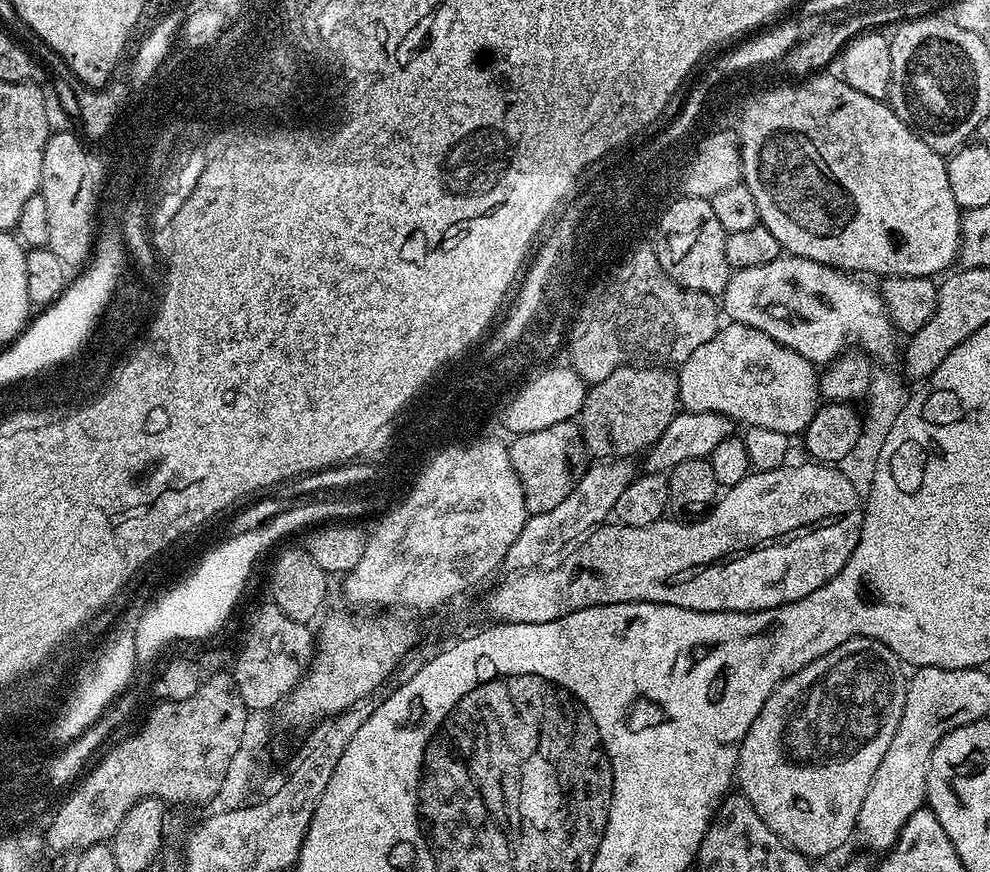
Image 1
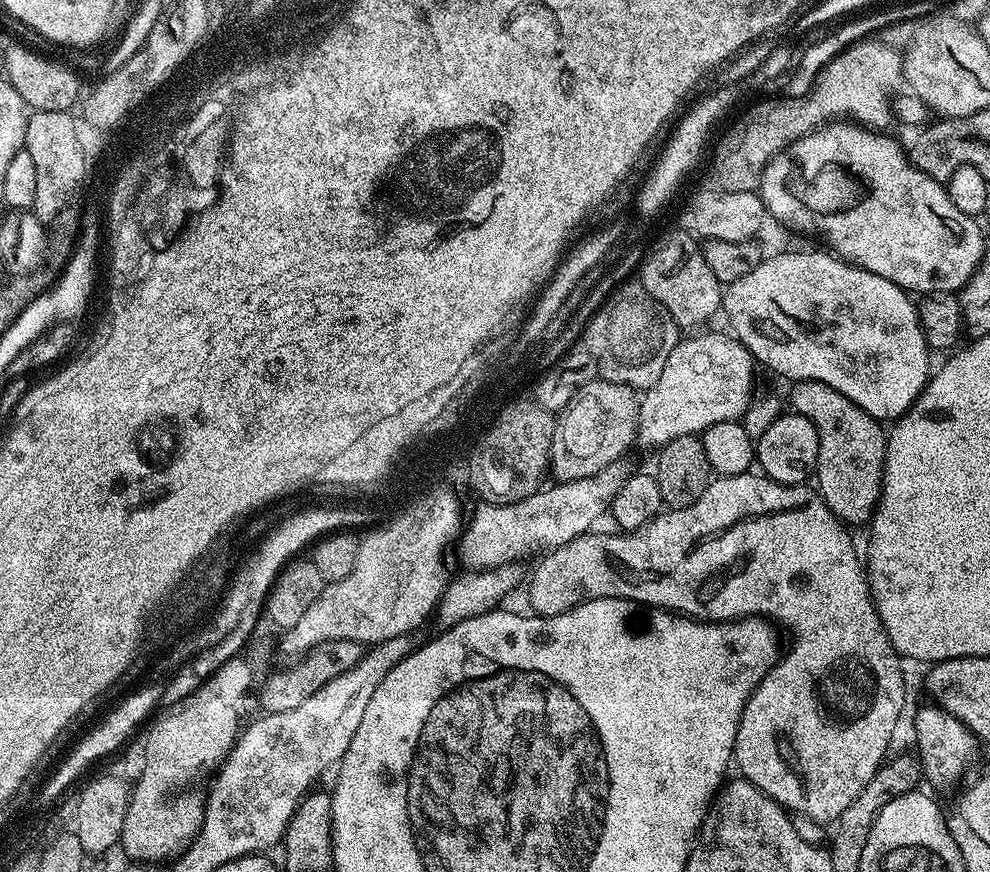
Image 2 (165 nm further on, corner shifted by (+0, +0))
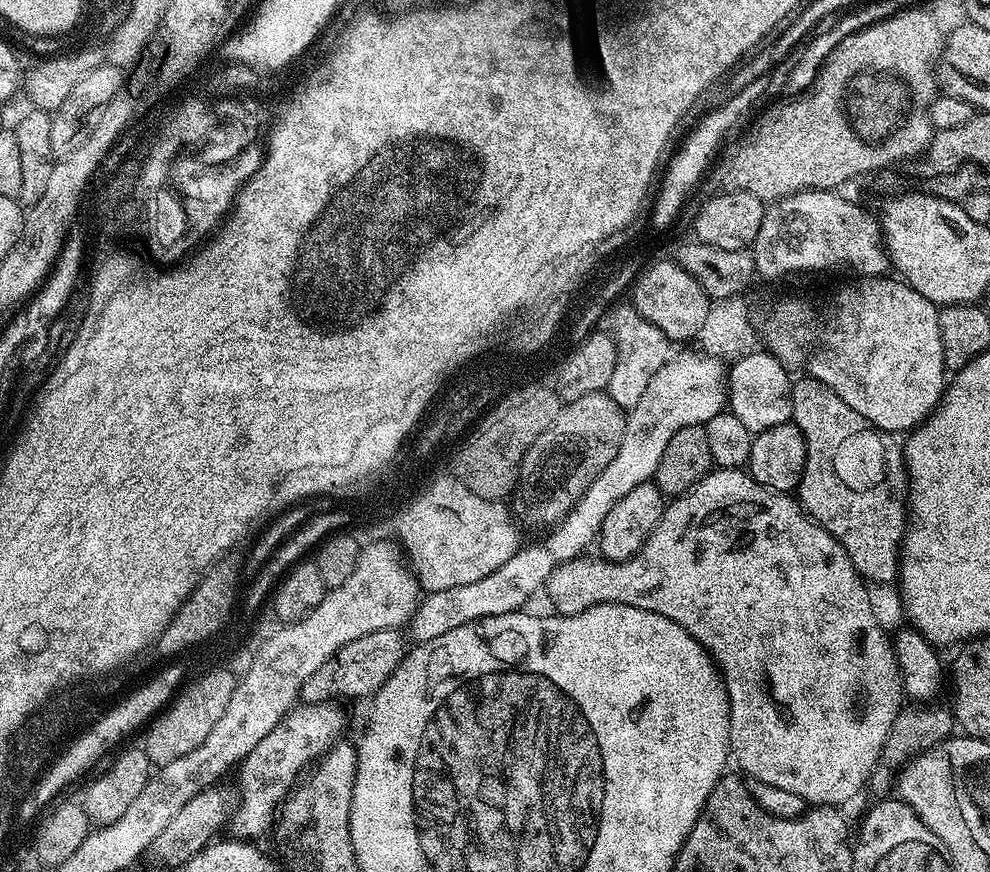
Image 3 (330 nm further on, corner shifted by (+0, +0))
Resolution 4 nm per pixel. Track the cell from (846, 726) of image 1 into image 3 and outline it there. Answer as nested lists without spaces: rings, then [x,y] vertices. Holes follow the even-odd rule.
[[[716,468],[707,472],[693,488],[675,497],[665,507],[662,518],[656,523],[656,529],[648,535],[648,543],[637,556],[619,562],[603,558],[588,559],[559,564],[554,574],[550,574],[546,593],[556,607],[553,609],[561,616],[577,616],[599,604],[625,604],[662,614],[662,618],[670,618],[670,622],[678,622],[678,626],[687,630],[708,651],[712,661],[719,667],[720,675],[724,677],[730,702],[730,752],[735,763],[736,760],[740,763],[739,771],[745,777],[798,794],[812,806],[844,806],[851,796],[863,790],[876,764],[878,768],[881,763],[886,734],[890,734],[890,726],[894,726],[894,718],[905,699],[904,688],[900,684],[900,667],[889,633],[884,633],[872,609],[872,600],[868,597],[869,585],[854,570],[850,554],[846,554],[841,544],[800,507],[799,499],[782,492],[773,492],[739,468]]]

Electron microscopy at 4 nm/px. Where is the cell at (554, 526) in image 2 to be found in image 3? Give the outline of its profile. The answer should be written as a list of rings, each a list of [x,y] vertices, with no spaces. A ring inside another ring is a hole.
[[[441,480],[419,504],[409,509],[402,522],[404,542],[408,545],[404,555],[406,564],[425,593],[450,590],[450,586],[466,586],[466,582],[478,582],[478,578],[494,574],[494,570],[498,570],[502,562],[510,562],[510,558],[522,544],[516,531],[518,528],[514,517],[504,500],[476,499],[476,496],[455,480]]]

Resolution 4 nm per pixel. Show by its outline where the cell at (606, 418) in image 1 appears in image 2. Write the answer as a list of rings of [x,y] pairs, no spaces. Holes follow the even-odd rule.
[[[594,379],[591,380],[586,386],[582,386],[582,390],[578,390],[578,394],[573,400],[568,404],[568,407],[564,409],[563,412],[559,413],[556,422],[556,433],[554,434],[554,442],[552,443],[552,462],[551,469],[553,475],[556,477],[557,481],[562,480],[577,480],[578,478],[590,478],[594,474],[598,474],[598,470],[602,470],[602,466],[610,466],[610,462],[621,459],[625,455],[624,451],[631,446],[632,443],[637,443],[638,433],[640,431],[640,404],[641,397],[638,395],[637,389],[631,388],[630,385],[620,385],[614,382]]]

